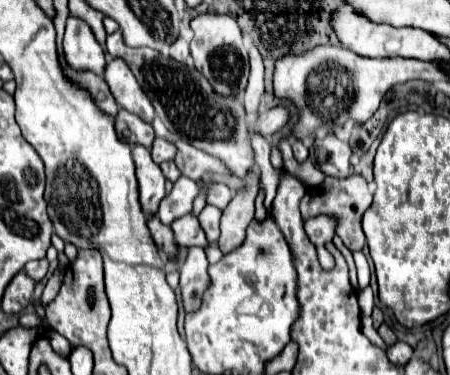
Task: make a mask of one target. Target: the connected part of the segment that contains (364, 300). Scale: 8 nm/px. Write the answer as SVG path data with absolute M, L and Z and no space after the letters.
M365 288L359 292L359 308L361 308L363 318L371 316L371 310L373 310L373 291L371 288Z

